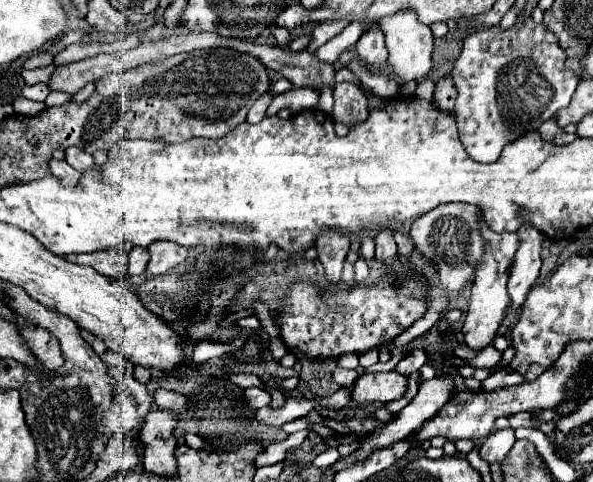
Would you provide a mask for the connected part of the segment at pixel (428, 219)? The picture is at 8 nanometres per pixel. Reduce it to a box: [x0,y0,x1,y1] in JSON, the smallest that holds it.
[409,202,485,296]

